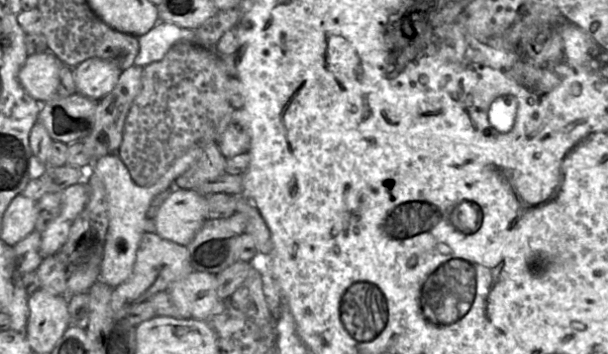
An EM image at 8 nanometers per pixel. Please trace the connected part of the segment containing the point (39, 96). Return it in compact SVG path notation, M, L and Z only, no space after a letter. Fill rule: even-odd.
M50 51L30 55L19 71L19 82L33 99L46 102L57 96L59 73L63 64Z

